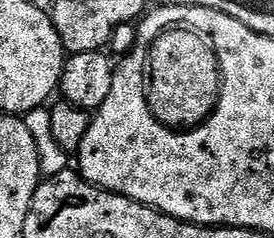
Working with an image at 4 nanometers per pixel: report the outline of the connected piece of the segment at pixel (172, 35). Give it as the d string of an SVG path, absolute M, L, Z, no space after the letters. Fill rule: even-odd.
M188 28L164 31L149 49L149 108L164 127L192 129L205 122L221 96L221 66L212 42Z

